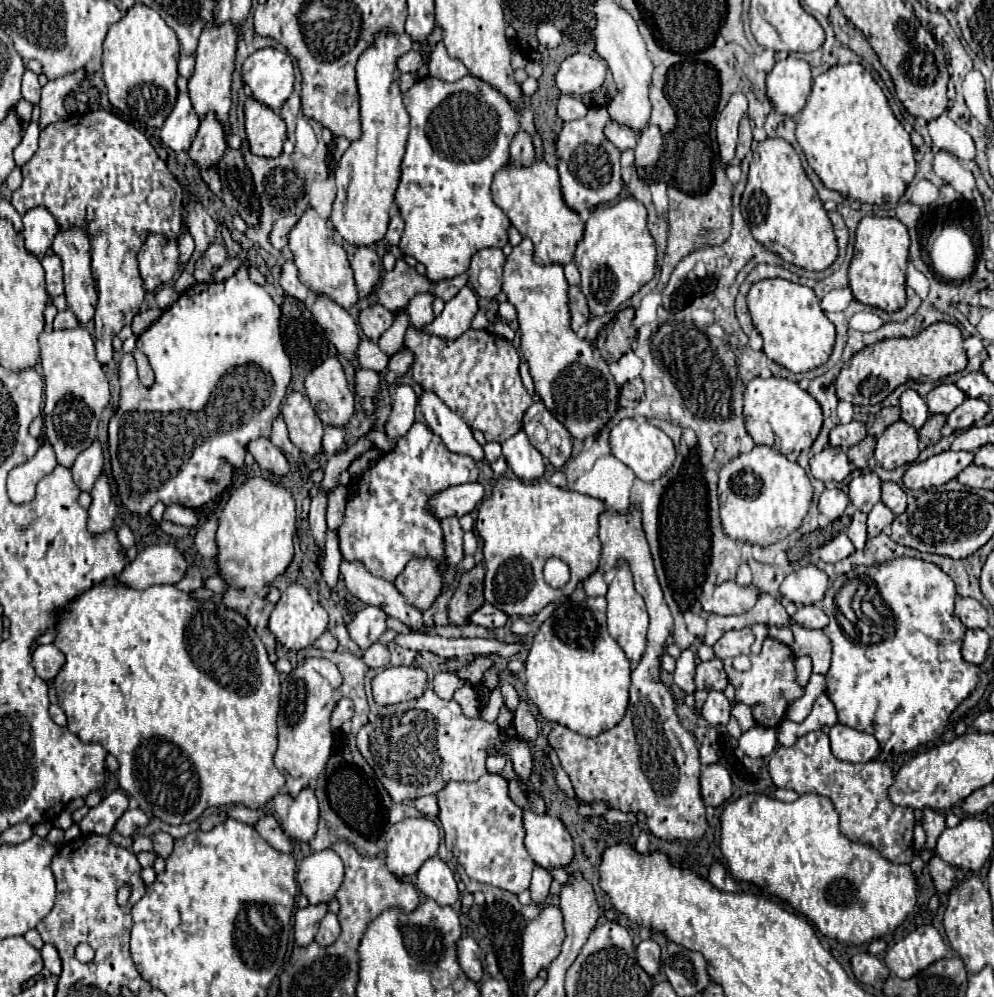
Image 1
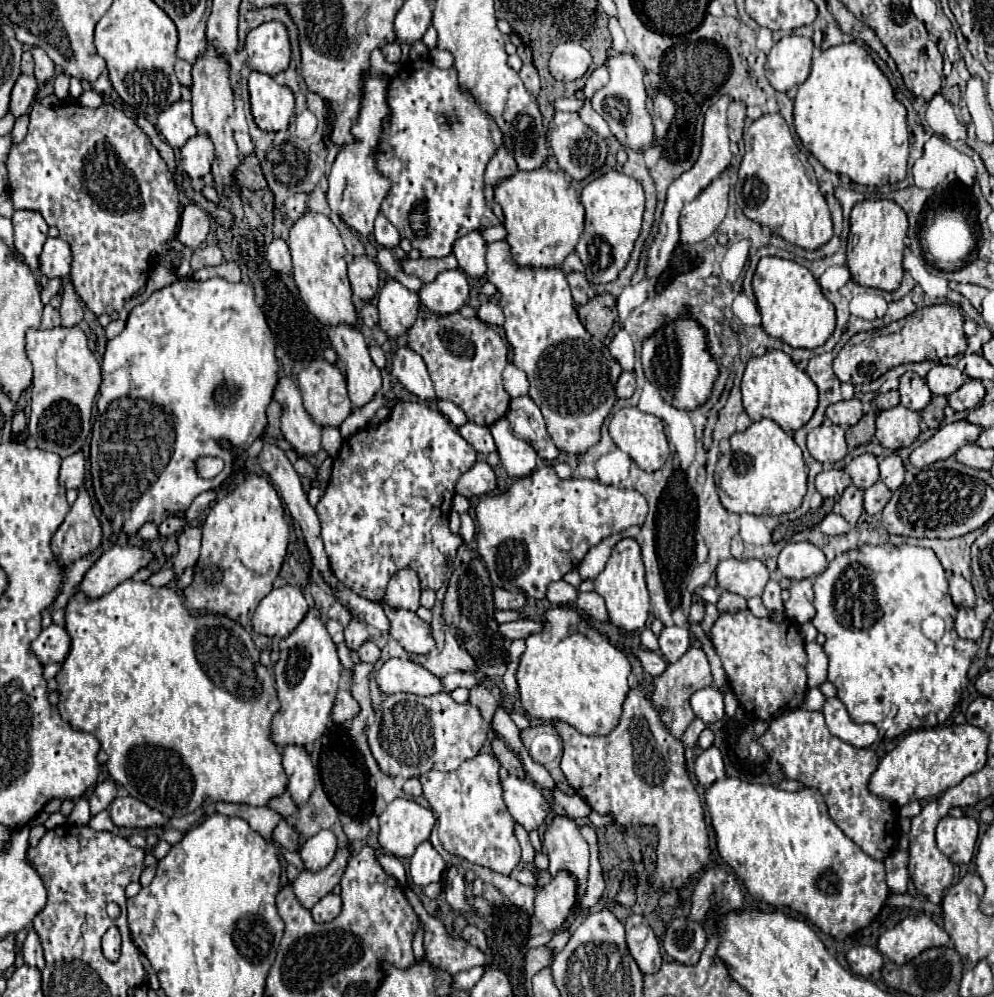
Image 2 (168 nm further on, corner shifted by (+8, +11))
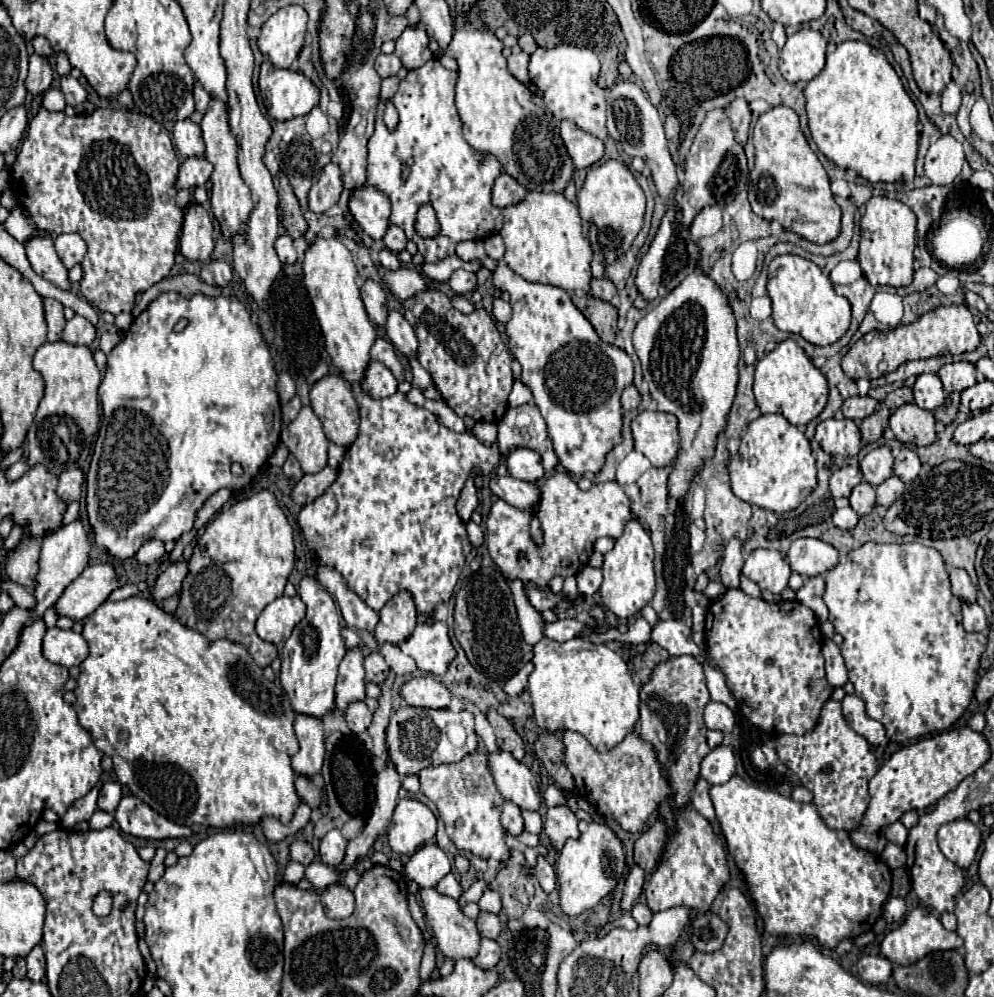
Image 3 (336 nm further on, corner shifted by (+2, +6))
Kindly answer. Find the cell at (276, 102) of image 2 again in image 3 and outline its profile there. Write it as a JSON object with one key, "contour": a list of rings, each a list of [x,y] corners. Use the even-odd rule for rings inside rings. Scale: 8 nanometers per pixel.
{"contour":[[[268,60],[262,62],[258,88],[264,98],[268,118],[278,122],[306,116],[320,98],[316,86],[306,76],[274,68]]]}

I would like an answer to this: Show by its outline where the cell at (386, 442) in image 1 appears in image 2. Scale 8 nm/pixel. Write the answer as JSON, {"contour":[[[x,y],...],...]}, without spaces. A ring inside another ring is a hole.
{"contour":[[[338,325],[328,327],[328,335],[336,349],[338,359],[344,363],[352,407],[358,409],[364,403],[368,403],[382,387],[380,369],[374,365],[368,353],[368,345],[360,331],[348,325]]]}

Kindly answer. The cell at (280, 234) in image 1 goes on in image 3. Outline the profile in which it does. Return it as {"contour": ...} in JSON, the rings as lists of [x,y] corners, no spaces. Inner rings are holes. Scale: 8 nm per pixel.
{"contour":[[[326,164],[320,180],[308,192],[308,208],[314,214],[326,212],[340,200],[342,194],[342,170],[336,164]]]}

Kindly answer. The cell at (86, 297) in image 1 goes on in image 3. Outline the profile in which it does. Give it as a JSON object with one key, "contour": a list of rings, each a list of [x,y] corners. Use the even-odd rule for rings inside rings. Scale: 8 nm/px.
{"contour":[[[74,316],[66,322],[64,326],[64,334],[62,334],[62,340],[64,342],[72,342],[72,344],[90,344],[92,340],[96,338],[96,330],[94,326],[82,318],[82,316]]]}

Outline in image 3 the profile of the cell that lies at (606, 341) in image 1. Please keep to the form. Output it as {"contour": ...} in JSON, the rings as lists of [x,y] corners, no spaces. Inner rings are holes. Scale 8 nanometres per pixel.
{"contour":[[[572,296],[572,302],[588,318],[588,322],[594,326],[598,336],[604,342],[614,344],[614,338],[618,332],[616,308],[610,302],[604,302],[600,298],[592,298],[592,296]]]}

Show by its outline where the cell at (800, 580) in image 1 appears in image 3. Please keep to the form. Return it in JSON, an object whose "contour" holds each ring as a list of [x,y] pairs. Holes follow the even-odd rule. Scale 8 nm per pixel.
{"contour":[[[798,538],[788,550],[788,564],[792,572],[812,578],[832,570],[838,564],[838,552],[822,540]]]}

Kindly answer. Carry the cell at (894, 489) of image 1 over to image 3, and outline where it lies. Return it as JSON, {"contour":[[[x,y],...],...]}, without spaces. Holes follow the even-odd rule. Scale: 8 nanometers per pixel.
{"contour":[[[902,448],[898,458],[894,460],[894,476],[898,476],[902,482],[912,482],[920,474],[920,460],[912,448]]]}

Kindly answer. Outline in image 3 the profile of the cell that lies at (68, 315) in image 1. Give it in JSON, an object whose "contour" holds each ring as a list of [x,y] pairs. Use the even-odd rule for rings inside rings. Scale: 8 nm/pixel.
{"contour":[[[44,298],[44,312],[46,312],[46,322],[48,322],[48,340],[58,342],[64,330],[64,314],[62,314],[62,304],[54,298]]]}

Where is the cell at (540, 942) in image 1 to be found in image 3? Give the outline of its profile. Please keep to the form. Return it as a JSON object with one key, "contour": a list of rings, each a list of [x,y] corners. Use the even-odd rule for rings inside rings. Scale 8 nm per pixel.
{"contour":[[[580,822],[580,838],[568,840],[556,860],[556,878],[560,890],[560,908],[566,916],[578,916],[594,908],[608,892],[612,892],[626,872],[622,842],[606,826],[606,822]]]}

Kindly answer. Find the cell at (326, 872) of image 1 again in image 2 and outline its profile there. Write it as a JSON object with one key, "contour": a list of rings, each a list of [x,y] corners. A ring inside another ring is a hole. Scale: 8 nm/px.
{"contour":[[[326,829],[326,831],[316,833],[302,845],[300,857],[308,871],[320,871],[334,859],[336,849],[338,849],[336,835]]]}

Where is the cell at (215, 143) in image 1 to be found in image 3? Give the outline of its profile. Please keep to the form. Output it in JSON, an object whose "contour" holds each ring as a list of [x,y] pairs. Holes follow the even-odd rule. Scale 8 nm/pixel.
{"contour":[[[190,156],[182,162],[180,172],[178,172],[178,180],[176,186],[178,188],[196,188],[196,186],[204,186],[210,180],[214,166],[204,158],[204,156]]]}

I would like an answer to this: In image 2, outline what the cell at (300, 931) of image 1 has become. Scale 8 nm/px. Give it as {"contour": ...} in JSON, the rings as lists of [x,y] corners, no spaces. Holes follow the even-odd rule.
{"contour":[[[346,845],[346,847],[338,849],[332,863],[326,865],[324,869],[320,869],[318,873],[302,871],[298,875],[298,879],[292,883],[292,887],[294,887],[294,895],[306,909],[312,909],[316,905],[316,901],[320,901],[324,895],[328,895],[340,883],[342,873],[346,871],[346,861],[348,861],[350,853],[352,853],[352,847]]]}

